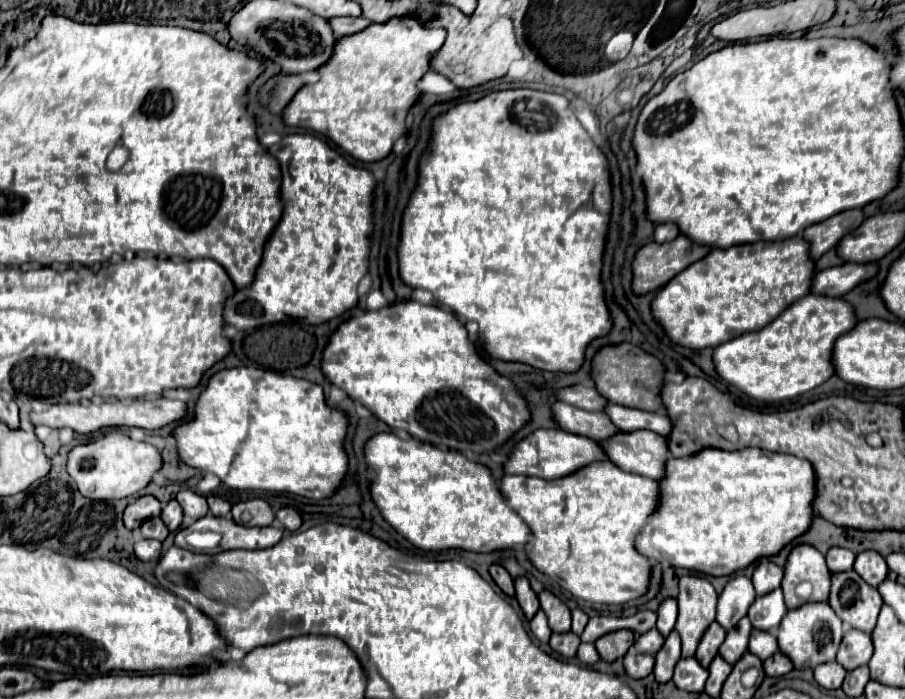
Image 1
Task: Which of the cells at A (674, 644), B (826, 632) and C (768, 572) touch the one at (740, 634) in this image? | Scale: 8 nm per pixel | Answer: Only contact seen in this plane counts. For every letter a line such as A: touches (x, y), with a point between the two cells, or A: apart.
A: apart
B: apart
C: apart

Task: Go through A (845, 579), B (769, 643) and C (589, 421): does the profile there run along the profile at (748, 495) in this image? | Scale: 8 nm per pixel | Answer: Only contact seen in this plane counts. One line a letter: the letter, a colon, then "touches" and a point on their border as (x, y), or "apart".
A: apart
B: apart
C: apart

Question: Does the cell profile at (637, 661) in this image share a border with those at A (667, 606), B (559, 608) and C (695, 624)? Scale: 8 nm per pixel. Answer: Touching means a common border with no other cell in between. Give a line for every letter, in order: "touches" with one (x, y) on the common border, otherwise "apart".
A: apart
B: apart
C: apart

